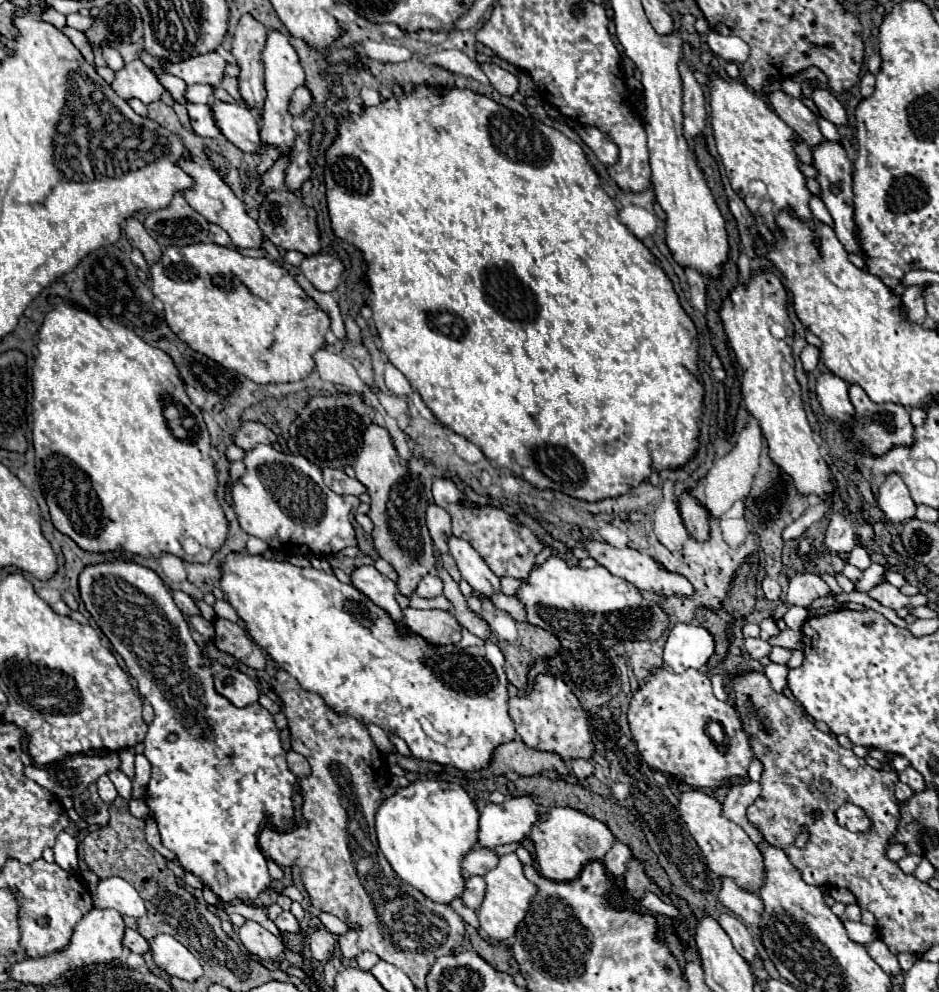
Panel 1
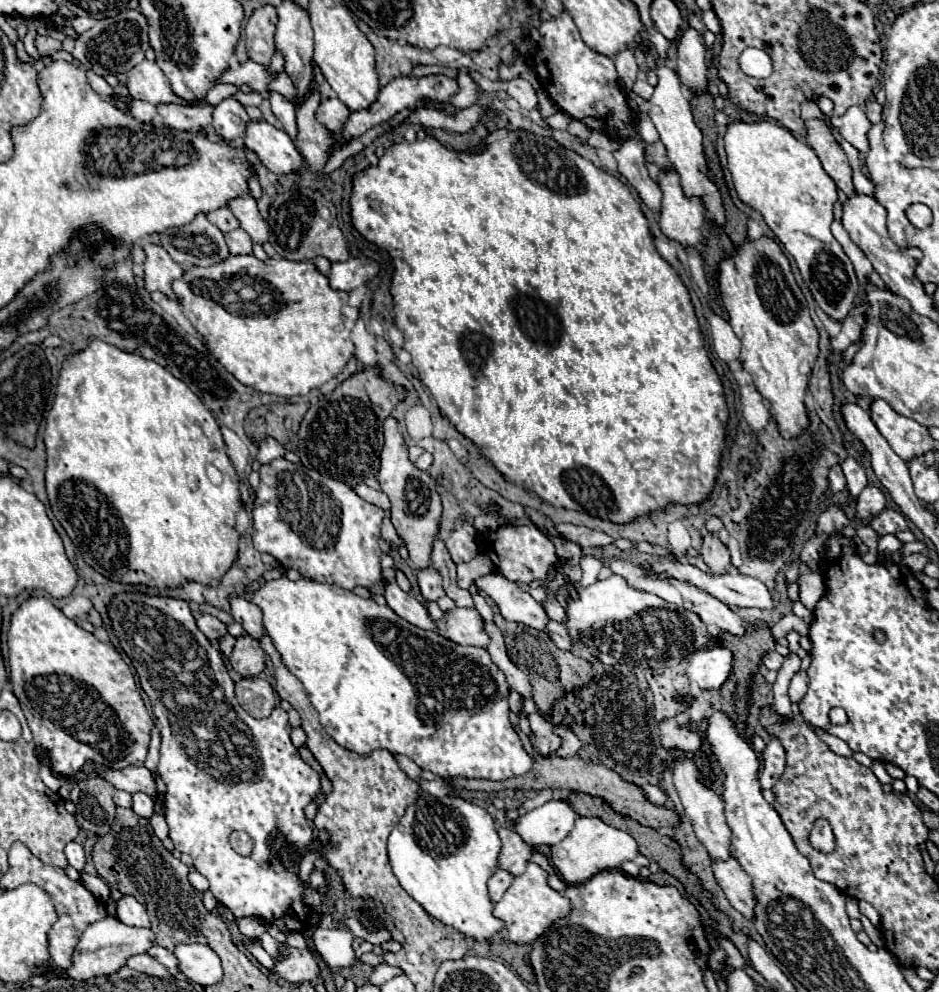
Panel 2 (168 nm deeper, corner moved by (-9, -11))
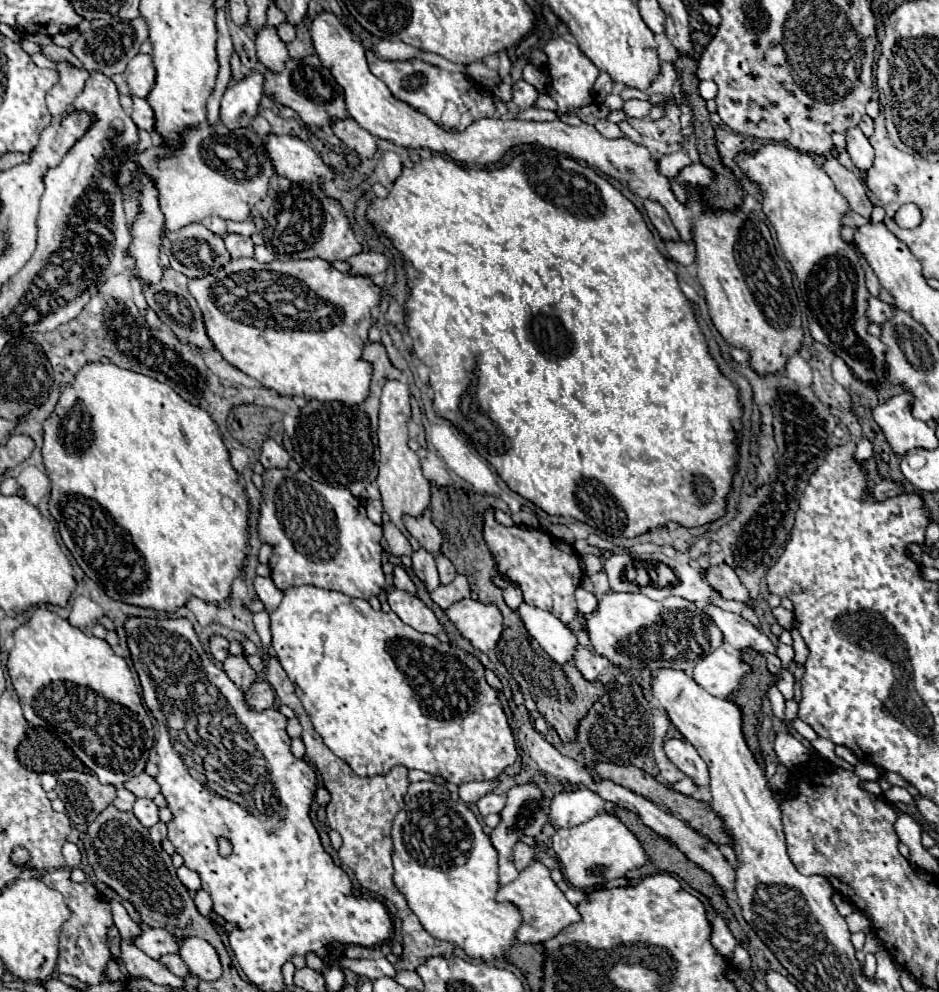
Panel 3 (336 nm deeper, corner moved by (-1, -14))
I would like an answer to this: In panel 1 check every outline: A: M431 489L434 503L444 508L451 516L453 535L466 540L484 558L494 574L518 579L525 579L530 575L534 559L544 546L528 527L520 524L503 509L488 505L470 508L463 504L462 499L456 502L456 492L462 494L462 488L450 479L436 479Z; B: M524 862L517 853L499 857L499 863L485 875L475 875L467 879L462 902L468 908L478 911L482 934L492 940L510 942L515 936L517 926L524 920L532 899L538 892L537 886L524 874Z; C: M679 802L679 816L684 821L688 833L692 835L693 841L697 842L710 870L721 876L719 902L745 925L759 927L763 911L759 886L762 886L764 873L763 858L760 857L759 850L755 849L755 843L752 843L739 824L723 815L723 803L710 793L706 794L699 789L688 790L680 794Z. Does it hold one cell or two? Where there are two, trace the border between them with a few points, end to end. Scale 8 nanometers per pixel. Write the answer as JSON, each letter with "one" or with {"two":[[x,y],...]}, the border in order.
{"A":"one","B":{"two":[[485,875],[485,893],[478,906],[478,910]]},"C":{"two":[[721,877],[731,877],[739,885],[758,893]]}}

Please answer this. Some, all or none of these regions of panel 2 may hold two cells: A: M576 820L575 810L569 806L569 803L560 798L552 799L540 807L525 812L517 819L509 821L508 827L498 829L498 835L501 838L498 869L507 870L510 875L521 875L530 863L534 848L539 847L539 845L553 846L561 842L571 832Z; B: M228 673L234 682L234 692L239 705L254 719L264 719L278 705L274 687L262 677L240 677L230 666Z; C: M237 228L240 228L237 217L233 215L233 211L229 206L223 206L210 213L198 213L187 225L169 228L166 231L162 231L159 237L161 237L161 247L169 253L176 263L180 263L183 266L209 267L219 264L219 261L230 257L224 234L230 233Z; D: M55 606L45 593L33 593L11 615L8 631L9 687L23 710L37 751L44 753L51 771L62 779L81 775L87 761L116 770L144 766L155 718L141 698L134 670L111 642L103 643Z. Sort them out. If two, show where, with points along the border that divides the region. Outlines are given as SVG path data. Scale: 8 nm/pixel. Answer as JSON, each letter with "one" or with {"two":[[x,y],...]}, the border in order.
{"A":{"two":[[507,827],[510,827],[533,848]]},"B":"one","C":{"two":[[206,214],[206,218],[224,233]]},"D":"one"}

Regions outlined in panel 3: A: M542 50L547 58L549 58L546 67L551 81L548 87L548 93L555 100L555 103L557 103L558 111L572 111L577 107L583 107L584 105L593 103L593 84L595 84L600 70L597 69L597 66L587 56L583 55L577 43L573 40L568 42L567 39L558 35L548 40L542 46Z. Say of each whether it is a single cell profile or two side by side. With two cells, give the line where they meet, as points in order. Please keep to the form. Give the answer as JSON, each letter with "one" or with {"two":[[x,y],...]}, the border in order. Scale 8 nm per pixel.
{"A":"one"}

